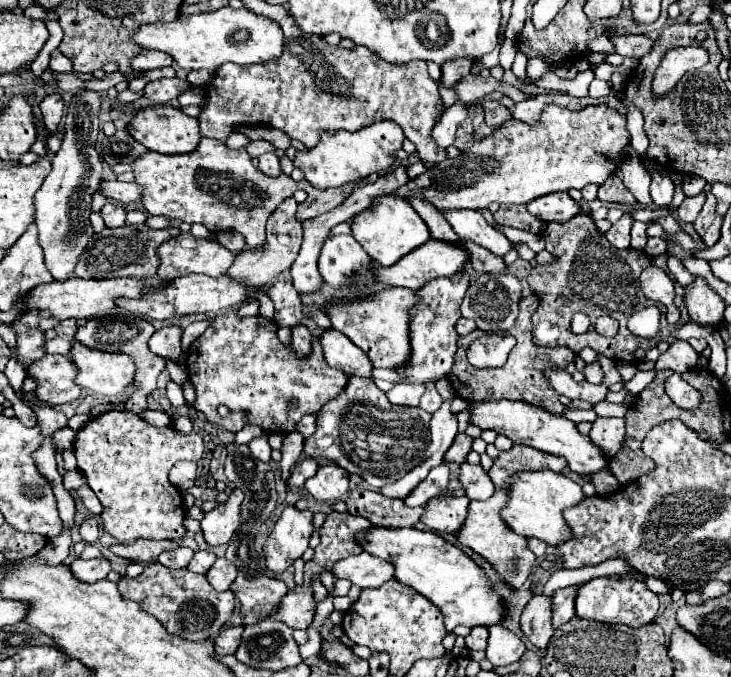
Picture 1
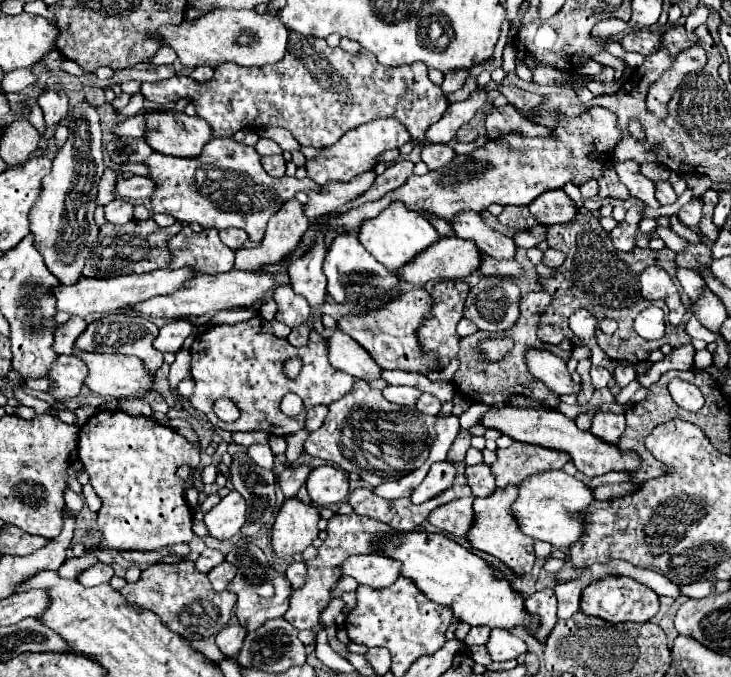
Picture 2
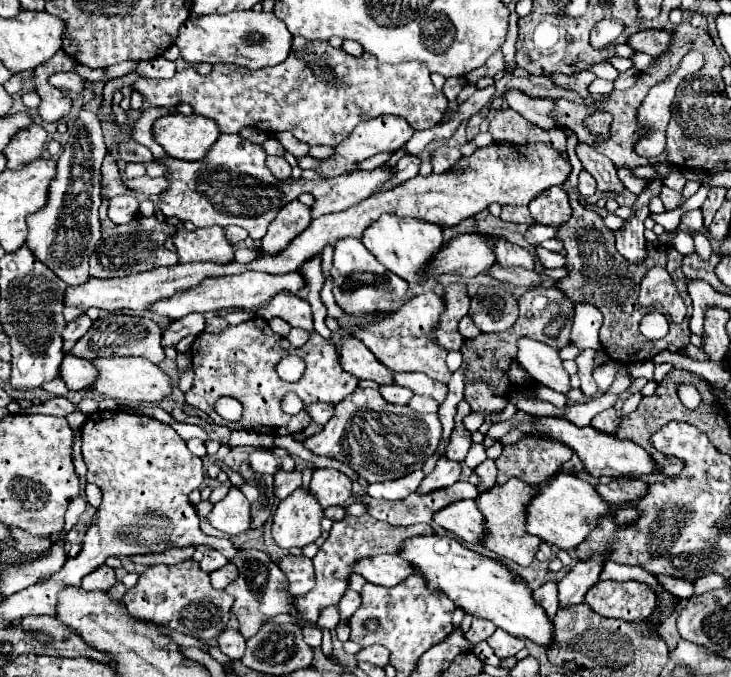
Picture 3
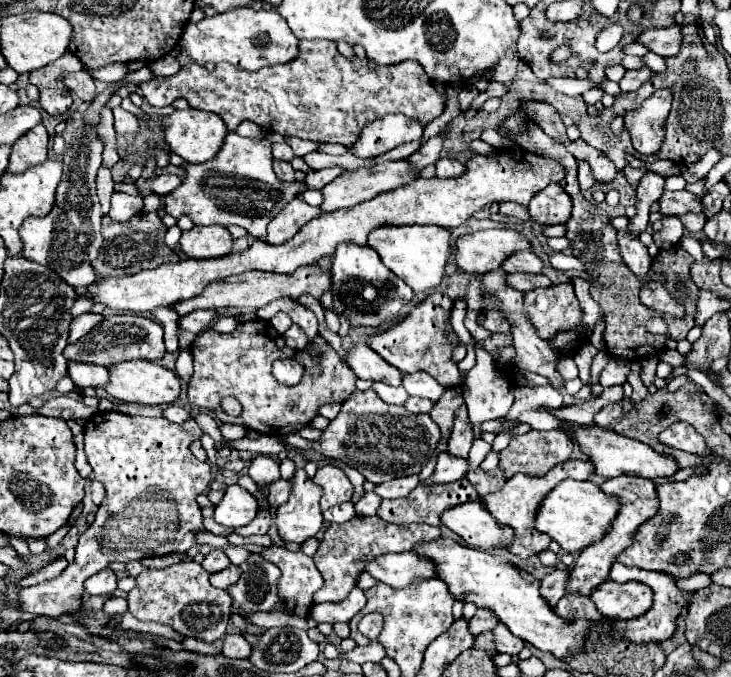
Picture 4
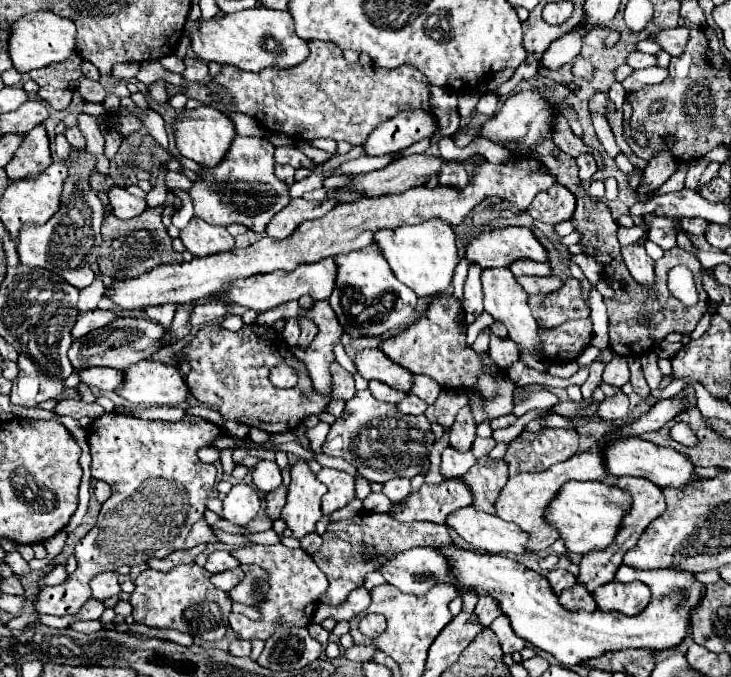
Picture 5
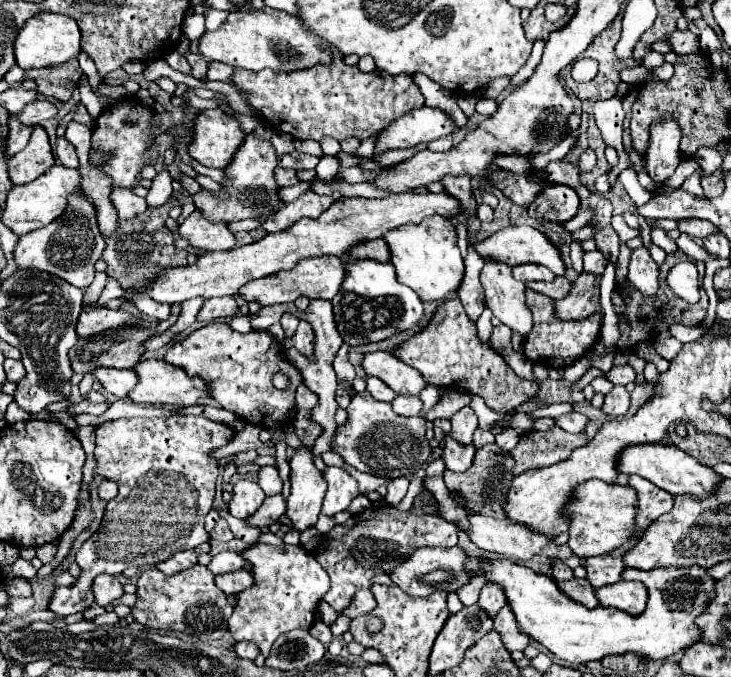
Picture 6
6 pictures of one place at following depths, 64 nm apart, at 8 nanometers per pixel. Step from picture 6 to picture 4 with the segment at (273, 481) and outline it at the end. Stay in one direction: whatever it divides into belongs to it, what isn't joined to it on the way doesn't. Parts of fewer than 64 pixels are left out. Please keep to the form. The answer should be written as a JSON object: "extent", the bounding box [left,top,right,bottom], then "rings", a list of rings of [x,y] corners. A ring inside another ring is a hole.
{"extent":[248,456,280,484],"rings":[[[256,456],[252,462],[250,462],[250,468],[248,468],[248,474],[254,482],[258,484],[272,484],[272,480],[278,480],[280,478],[280,470],[278,470],[278,460],[272,458],[272,456]]]}

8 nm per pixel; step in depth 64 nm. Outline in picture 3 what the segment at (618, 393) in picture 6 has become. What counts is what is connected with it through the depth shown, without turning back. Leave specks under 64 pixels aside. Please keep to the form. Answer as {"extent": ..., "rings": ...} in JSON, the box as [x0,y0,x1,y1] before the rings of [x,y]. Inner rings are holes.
{"extent":[590,408,622,434],"rings":[[[608,408],[608,410],[600,412],[598,416],[594,416],[594,420],[592,420],[590,426],[594,430],[598,430],[598,432],[604,432],[604,434],[616,434],[620,422],[622,422],[620,414],[614,408]]]}

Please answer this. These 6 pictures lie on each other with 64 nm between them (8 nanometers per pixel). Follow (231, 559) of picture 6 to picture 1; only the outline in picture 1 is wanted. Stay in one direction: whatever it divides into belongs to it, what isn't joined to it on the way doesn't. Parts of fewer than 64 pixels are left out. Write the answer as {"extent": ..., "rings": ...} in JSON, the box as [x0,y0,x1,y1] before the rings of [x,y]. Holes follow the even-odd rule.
{"extent":[186,550,216,574],"rings":[[[198,550],[186,568],[188,568],[190,572],[196,572],[196,574],[206,574],[214,562],[216,562],[216,556],[214,556],[212,552],[202,552],[202,550]]]}

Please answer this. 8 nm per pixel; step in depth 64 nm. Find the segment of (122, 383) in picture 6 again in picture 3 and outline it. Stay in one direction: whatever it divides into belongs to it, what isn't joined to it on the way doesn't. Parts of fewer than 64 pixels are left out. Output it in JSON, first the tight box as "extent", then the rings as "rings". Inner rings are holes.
{"extent":[60,354,96,392],"rings":[[[66,354],[62,364],[60,364],[60,378],[64,380],[66,388],[76,392],[82,388],[88,388],[88,384],[92,384],[92,376],[96,376],[96,368],[92,368],[92,364],[88,364],[88,360],[84,358],[76,358]]]}

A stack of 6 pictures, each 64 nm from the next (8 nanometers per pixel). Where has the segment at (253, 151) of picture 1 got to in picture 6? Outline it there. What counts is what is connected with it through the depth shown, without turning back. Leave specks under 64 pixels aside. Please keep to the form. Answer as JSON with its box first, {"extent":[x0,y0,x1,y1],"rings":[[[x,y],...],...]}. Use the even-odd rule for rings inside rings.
{"extent":[278,152,320,170],"rings":[[[290,152],[290,154],[282,154],[282,156],[278,156],[278,166],[294,168],[294,170],[316,168],[318,162],[320,162],[320,158],[316,158],[316,156],[308,156],[308,154],[300,154],[300,152]]]}

